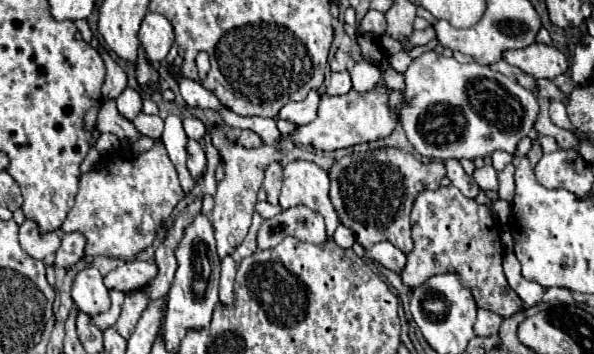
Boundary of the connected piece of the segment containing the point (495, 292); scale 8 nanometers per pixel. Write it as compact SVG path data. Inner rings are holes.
M454 185L422 191L412 207L412 239L414 249L400 273L402 283L408 289L424 285L438 273L456 273L460 283L472 291L478 309L488 309L504 319L522 309L520 297L510 289L502 271L504 247L488 205L464 197Z

